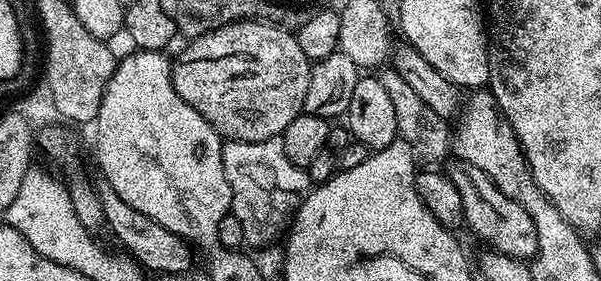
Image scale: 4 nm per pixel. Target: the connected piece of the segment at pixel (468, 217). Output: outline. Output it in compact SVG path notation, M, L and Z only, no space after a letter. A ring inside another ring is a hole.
M457 161L456 166L447 167L446 173L458 188L458 196L462 196L462 212L464 226L472 229L485 243L498 254L505 254L511 258L521 260L535 259L538 249L538 232L534 228L534 220L522 204L518 204L510 196L506 196L491 180L478 168L470 164Z

